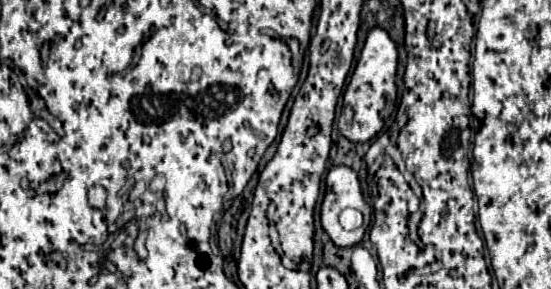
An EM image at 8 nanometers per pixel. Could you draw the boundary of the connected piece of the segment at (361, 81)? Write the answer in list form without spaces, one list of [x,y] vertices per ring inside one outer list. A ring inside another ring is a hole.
[[[373,27],[367,35],[367,41],[361,49],[359,61],[355,65],[355,71],[351,75],[351,81],[345,89],[345,99],[347,105],[353,107],[353,121],[351,123],[339,123],[339,131],[349,139],[349,141],[369,141],[373,139],[381,129],[383,129],[383,119],[381,119],[381,109],[386,106],[386,98],[396,98],[397,85],[395,83],[398,57],[397,47],[387,35],[387,31]]]

